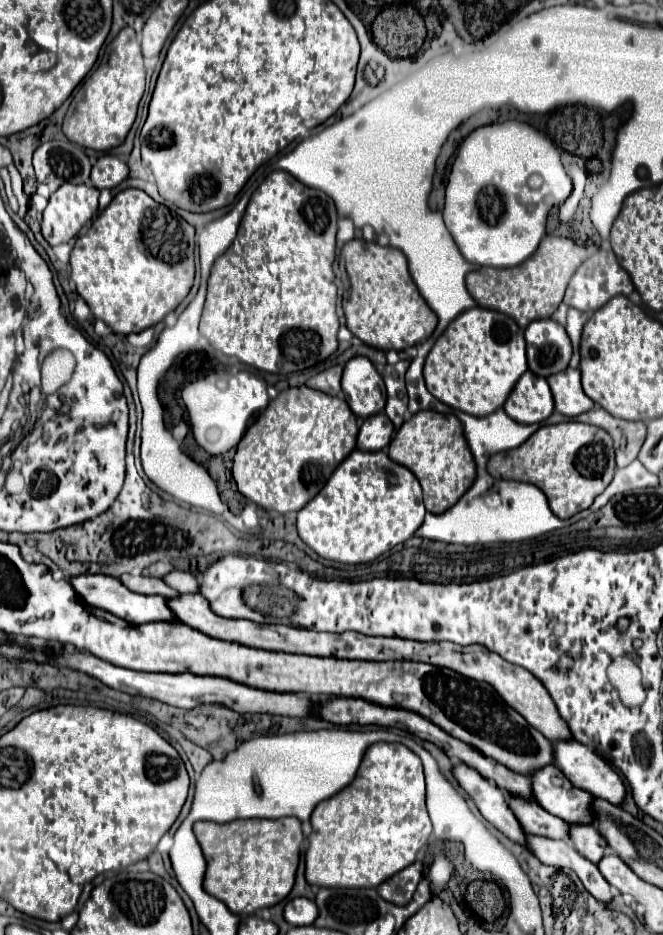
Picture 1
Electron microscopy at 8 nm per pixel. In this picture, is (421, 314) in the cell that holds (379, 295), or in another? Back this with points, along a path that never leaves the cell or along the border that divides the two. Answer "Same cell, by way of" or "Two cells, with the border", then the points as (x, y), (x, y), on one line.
Same cell, by way of (402, 298), (412, 306), (422, 306)

